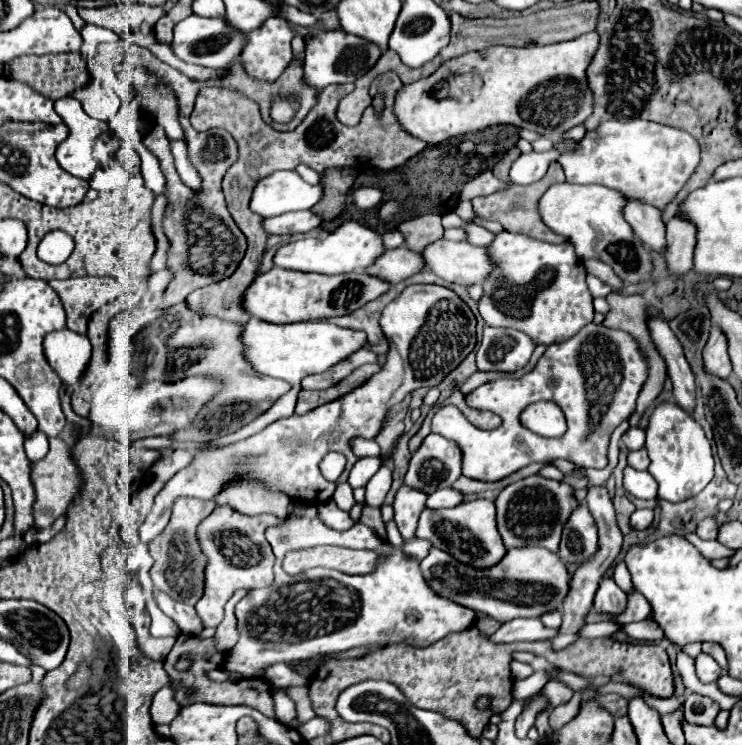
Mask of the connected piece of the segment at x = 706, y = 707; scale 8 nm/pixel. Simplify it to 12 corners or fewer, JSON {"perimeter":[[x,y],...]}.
{"perimeter":[[686,693],[684,719],[714,725],[720,705],[710,697]]}

